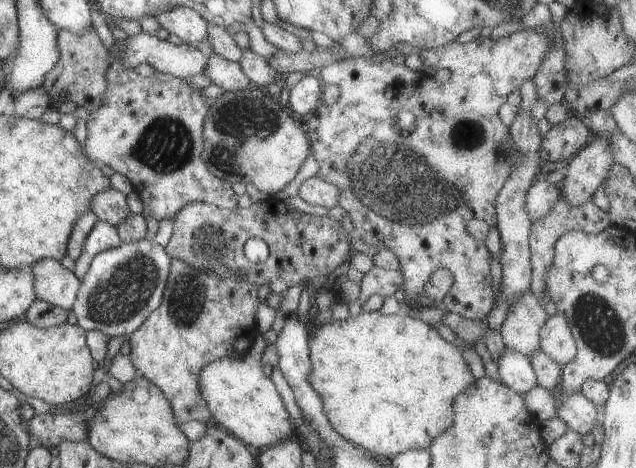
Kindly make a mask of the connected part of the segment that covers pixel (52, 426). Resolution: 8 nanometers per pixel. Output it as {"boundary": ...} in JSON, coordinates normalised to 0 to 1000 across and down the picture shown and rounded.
{"boundary":[[[164,855],[145,865],[134,863],[127,882],[52,885],[41,900],[42,921],[57,951],[69,957],[90,953],[99,940],[135,942],[135,912],[162,859]]]}

